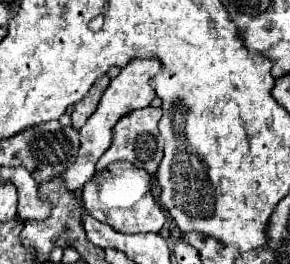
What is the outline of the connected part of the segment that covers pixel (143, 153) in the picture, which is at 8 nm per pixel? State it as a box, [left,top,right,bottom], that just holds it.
[97,107,163,175]

